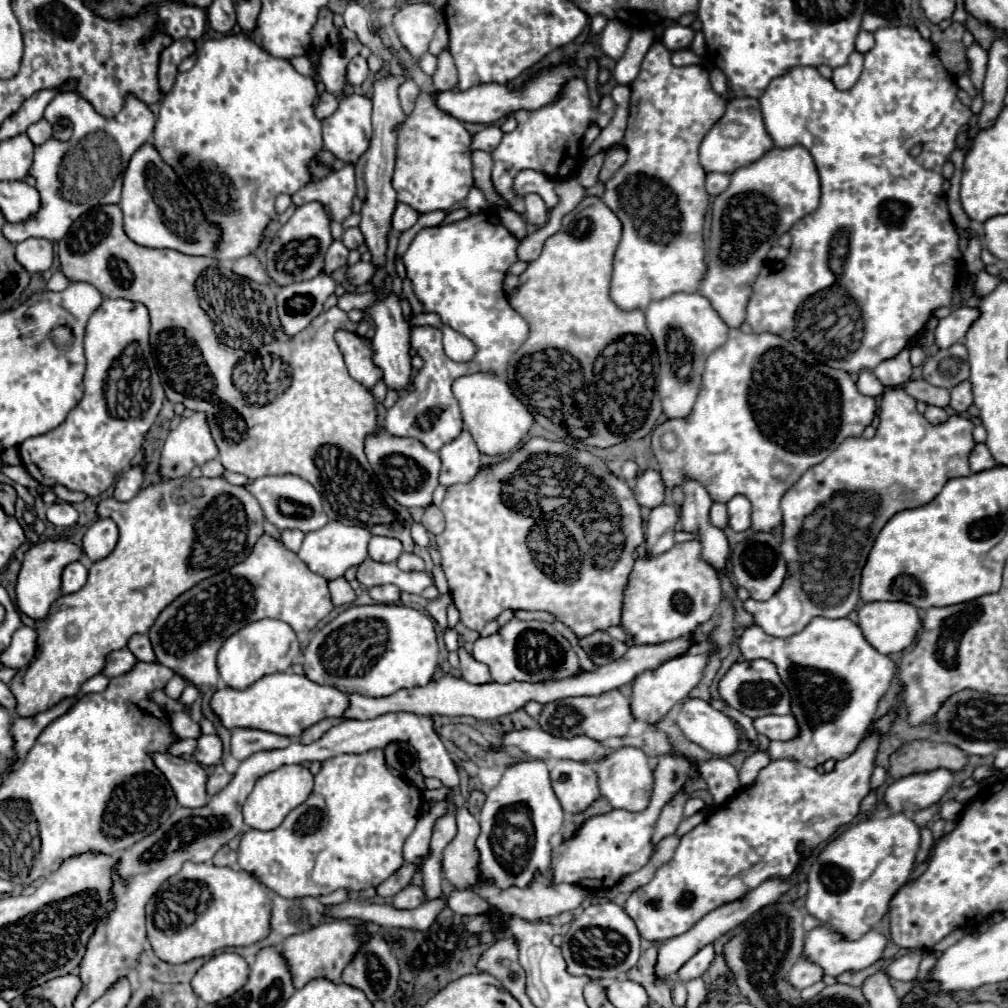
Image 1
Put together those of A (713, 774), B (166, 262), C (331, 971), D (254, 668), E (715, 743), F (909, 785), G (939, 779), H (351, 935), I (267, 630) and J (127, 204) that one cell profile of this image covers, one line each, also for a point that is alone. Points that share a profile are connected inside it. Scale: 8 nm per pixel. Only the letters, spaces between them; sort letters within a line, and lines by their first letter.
A
B
C H
D I
E
F G
J

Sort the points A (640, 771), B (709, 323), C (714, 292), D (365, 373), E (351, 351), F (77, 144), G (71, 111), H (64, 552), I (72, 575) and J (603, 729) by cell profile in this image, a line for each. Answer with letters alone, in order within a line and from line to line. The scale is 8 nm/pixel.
A
B
C
D E
F G
H
I
J

